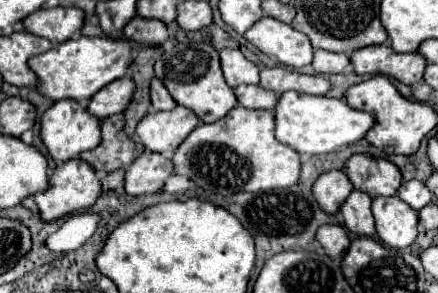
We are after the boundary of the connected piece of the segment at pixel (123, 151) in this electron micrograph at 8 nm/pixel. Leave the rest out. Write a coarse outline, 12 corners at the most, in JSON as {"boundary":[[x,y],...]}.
{"boundary":[[124,115],[102,119],[102,141],[80,153],[96,171],[130,167],[142,149],[124,135]]}

